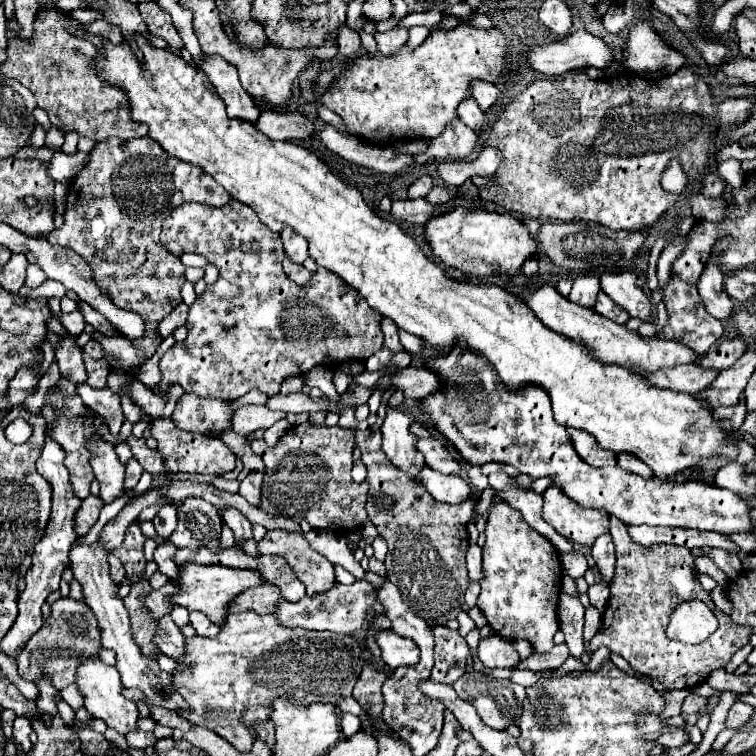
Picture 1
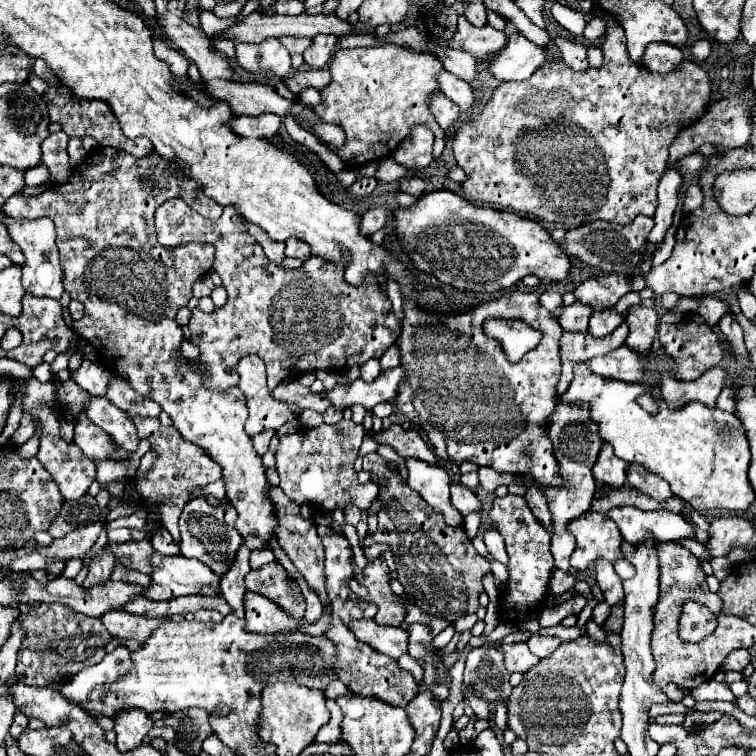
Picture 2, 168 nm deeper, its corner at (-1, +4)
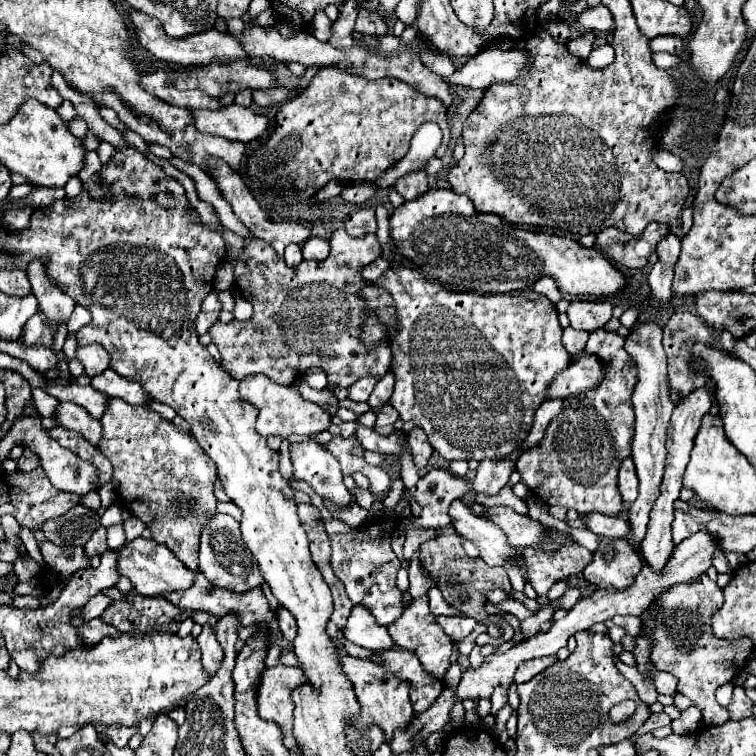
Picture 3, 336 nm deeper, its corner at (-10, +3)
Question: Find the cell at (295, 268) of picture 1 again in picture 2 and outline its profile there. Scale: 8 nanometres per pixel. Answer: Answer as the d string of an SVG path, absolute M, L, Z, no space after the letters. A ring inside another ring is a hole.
M244 220L244 224L246 224L248 232L250 232L250 234L252 234L260 244L262 244L264 254L266 254L272 262L280 264L280 262L282 262L282 258L284 258L284 242L272 242L272 240L266 236L266 232L262 232L262 228L258 228L258 226L250 224L248 220Z

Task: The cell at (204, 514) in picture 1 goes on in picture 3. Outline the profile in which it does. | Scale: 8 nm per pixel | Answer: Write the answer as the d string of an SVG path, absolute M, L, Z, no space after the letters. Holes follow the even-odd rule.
M215 513L203 527L201 539L199 539L199 569L203 569L203 575L217 587L229 589L229 591L249 591L253 587L259 587L263 583L261 571L257 561L251 557L251 551L245 547L239 531L239 523L225 515Z

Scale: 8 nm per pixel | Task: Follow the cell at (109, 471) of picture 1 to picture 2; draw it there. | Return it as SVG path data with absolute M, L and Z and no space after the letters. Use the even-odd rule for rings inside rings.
M80 412L78 418L76 418L74 442L80 446L80 450L88 458L100 458L100 460L110 460L110 454L116 448L114 440L106 432L102 432L102 428L98 428L96 424L92 424L84 416L84 412Z

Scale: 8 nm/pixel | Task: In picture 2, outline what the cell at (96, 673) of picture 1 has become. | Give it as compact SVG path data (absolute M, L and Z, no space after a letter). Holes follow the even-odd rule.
M126 710L120 712L116 718L116 746L120 752L134 750L142 744L144 736L154 726L154 720L142 710Z

